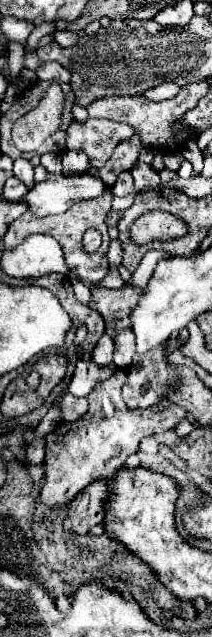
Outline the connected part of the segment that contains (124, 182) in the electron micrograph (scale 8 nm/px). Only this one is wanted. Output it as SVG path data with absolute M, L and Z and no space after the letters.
M129 171L121 173L121 177L117 177L117 181L115 181L115 185L113 185L111 191L113 191L113 195L117 195L117 197L131 195L131 191L133 191L133 177L131 177L131 173L129 173Z

